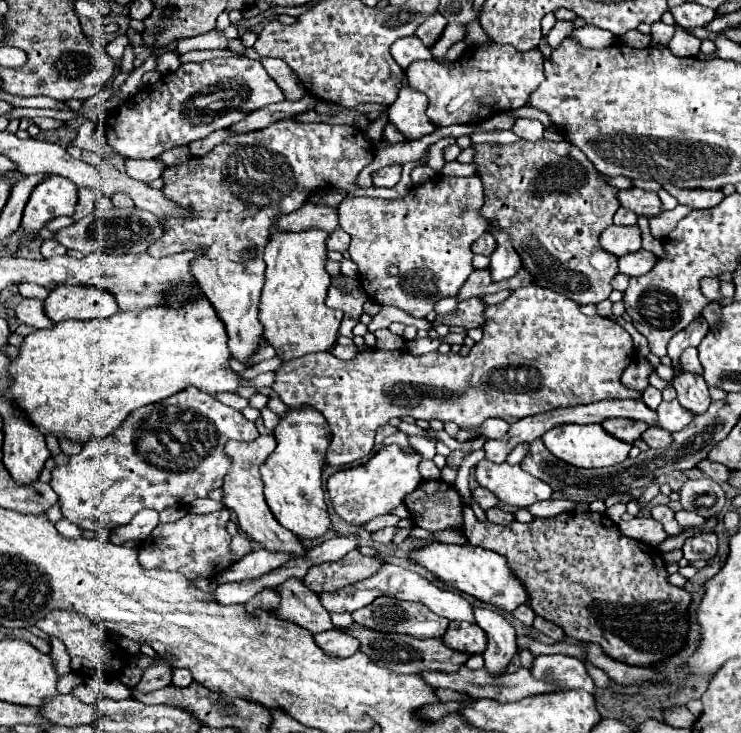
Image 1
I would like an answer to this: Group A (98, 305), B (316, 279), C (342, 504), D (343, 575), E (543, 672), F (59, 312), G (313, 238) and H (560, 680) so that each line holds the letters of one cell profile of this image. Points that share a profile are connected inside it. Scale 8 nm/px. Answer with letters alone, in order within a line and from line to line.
A F
B G
C
D
E H

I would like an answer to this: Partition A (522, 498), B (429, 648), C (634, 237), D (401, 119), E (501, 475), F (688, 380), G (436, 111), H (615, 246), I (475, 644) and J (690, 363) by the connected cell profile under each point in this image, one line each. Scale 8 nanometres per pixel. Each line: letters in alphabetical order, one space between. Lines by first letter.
A E
B
C H
D
F
G
I
J

